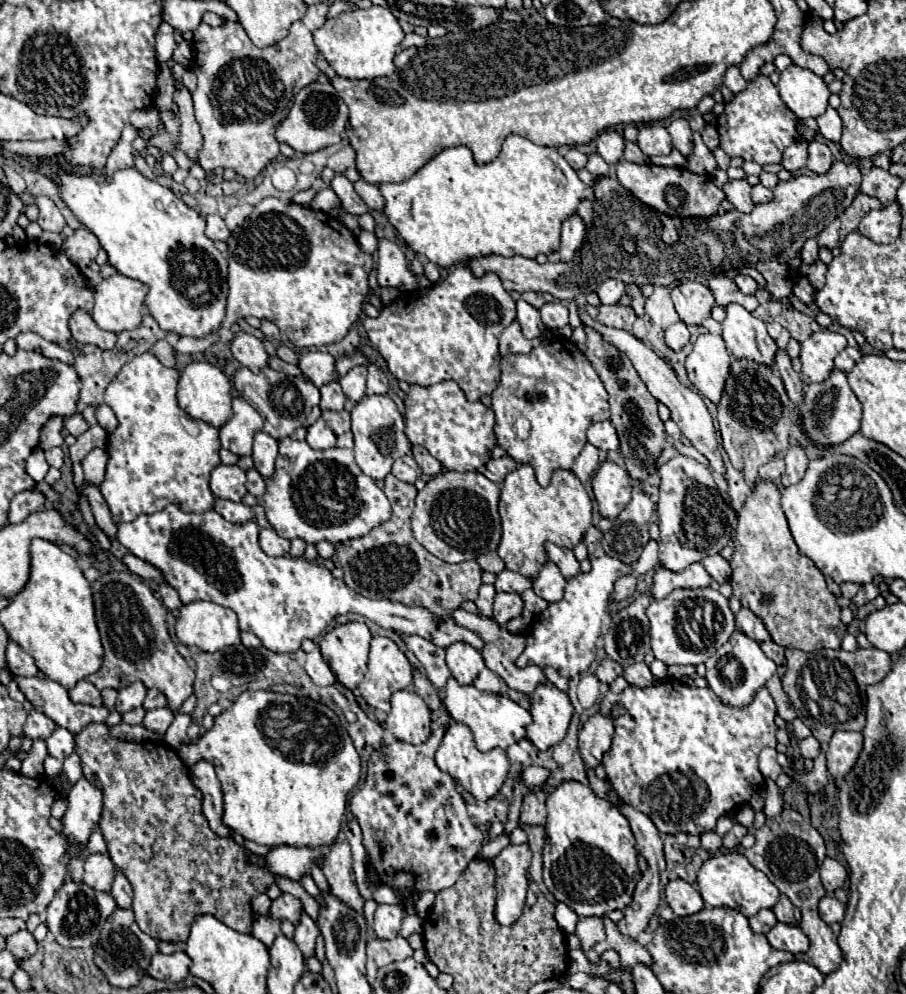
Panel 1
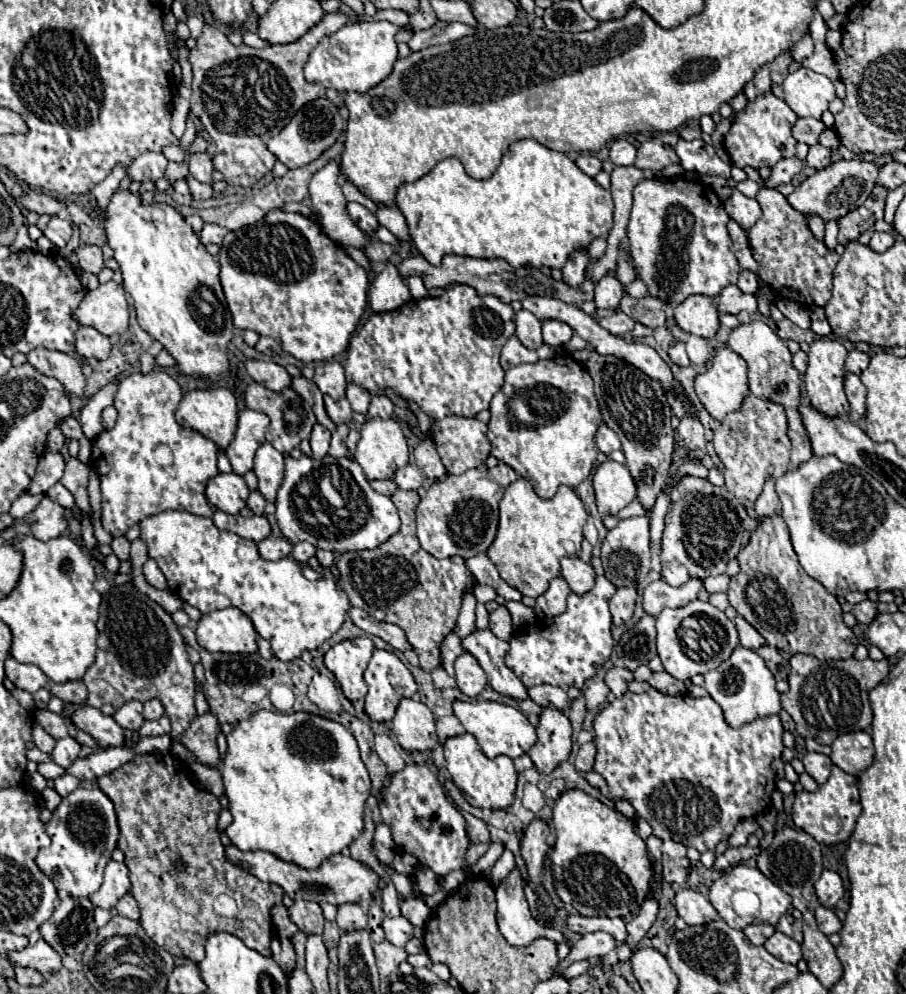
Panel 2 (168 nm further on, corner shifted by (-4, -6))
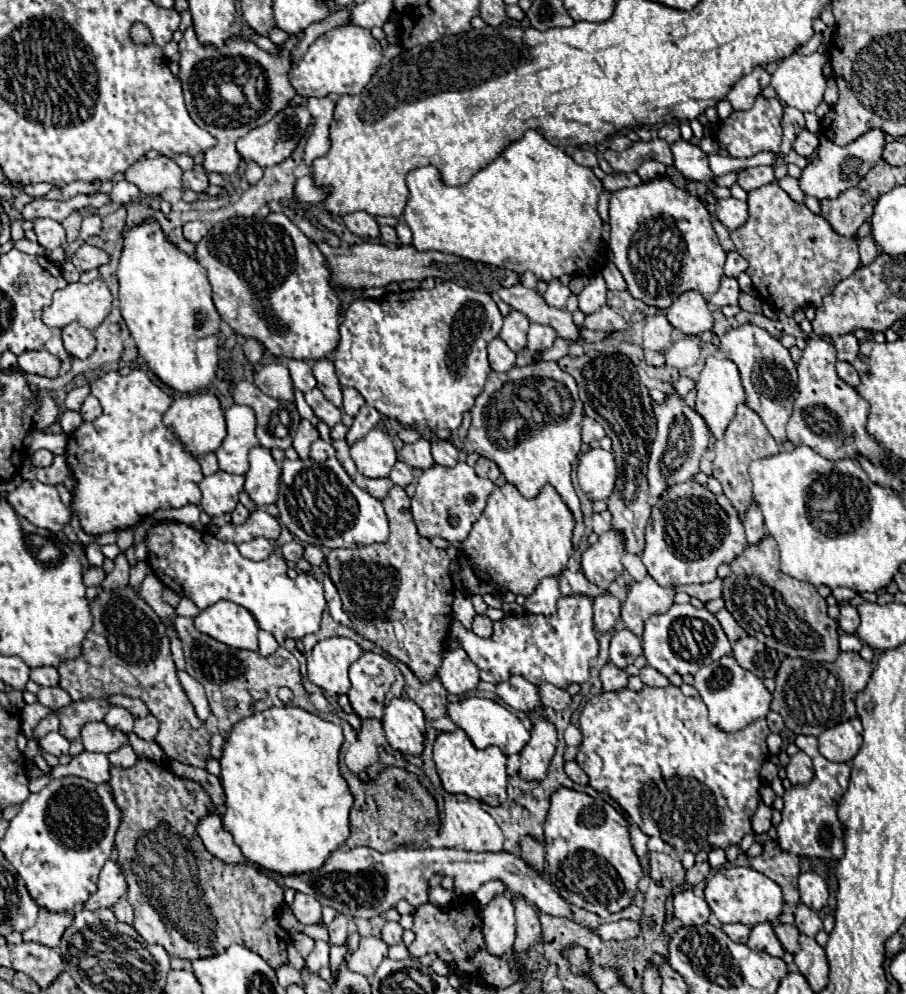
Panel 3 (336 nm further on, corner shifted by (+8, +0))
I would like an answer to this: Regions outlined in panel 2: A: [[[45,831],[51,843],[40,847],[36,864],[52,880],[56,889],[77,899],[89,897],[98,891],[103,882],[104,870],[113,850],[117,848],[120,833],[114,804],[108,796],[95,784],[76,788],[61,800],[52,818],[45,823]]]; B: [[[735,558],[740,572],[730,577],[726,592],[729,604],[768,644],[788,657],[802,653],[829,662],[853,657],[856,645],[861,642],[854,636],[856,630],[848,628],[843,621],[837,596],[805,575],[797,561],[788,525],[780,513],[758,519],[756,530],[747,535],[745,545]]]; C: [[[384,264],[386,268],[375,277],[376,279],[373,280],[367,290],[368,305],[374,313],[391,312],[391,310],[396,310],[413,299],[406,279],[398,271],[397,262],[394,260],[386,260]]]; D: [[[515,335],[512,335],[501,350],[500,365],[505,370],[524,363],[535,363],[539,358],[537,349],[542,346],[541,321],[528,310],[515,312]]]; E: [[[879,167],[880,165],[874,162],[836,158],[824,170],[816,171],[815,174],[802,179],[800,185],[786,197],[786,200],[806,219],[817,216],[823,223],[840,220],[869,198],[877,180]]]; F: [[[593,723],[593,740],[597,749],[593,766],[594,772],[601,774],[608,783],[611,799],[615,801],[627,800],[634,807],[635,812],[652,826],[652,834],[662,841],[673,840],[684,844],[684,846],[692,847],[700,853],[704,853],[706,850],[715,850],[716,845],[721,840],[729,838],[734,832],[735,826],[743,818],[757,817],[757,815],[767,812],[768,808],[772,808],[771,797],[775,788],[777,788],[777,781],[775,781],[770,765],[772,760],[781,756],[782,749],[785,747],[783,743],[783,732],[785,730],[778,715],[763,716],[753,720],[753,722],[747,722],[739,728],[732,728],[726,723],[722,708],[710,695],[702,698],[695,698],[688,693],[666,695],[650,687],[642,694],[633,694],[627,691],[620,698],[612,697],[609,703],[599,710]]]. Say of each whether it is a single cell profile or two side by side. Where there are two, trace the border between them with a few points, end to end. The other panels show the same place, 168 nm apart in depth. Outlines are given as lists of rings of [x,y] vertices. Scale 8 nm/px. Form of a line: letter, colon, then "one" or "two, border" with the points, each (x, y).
A: one
B: one
C: one
D: two, border (514, 335), (527, 347), (536, 350)
E: one
F: one

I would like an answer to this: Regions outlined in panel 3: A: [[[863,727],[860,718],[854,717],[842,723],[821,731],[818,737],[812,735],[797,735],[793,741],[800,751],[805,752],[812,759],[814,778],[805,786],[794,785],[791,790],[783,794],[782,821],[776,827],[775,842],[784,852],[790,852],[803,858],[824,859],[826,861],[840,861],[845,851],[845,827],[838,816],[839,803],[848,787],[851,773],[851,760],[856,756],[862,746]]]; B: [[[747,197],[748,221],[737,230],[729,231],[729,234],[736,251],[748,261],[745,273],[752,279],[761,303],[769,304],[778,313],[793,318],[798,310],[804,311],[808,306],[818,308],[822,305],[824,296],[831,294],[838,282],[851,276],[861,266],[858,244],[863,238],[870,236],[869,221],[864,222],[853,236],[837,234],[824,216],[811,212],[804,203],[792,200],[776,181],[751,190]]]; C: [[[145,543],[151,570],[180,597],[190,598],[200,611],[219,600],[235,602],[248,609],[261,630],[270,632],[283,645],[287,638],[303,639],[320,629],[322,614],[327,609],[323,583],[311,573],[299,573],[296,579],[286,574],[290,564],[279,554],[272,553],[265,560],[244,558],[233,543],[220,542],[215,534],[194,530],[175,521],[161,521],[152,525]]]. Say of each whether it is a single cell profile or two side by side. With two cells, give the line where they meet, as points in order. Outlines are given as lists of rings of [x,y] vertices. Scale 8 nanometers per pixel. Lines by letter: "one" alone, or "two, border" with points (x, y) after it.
A: two, border (817, 737), (817, 748), (826, 758), (832, 761), (850, 763)
B: one
C: one

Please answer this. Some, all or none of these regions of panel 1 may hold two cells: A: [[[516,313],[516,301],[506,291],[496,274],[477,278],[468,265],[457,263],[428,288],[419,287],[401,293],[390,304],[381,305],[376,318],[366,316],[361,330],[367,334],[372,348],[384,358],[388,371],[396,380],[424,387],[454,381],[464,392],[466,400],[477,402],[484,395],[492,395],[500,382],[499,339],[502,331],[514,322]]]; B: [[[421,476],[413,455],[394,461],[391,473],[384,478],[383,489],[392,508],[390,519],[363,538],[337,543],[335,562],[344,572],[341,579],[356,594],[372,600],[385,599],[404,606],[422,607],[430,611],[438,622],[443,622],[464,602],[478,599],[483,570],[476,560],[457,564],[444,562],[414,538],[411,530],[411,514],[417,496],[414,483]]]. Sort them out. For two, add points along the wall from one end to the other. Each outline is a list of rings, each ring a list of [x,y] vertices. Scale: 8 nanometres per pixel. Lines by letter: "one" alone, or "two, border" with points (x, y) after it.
A: one
B: two, border (391, 474), (402, 480), (413, 484)

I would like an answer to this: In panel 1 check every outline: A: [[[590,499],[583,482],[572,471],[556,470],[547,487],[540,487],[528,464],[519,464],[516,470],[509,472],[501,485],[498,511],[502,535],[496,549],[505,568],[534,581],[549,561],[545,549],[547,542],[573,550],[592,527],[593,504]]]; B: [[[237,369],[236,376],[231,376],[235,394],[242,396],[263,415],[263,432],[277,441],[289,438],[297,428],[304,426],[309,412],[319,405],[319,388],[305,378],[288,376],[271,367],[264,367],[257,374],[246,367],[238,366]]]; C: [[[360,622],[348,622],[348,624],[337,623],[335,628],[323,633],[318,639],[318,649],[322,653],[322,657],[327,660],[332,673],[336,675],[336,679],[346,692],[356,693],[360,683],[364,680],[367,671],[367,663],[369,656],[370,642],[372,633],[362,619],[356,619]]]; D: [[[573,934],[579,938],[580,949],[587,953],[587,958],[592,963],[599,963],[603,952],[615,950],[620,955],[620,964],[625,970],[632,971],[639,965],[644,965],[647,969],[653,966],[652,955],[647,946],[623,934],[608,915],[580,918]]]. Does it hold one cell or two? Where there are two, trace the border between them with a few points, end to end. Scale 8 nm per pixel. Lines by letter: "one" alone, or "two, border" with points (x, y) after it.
A: one
B: one
C: one
D: two, border (600, 916), (605, 937), (586, 952)

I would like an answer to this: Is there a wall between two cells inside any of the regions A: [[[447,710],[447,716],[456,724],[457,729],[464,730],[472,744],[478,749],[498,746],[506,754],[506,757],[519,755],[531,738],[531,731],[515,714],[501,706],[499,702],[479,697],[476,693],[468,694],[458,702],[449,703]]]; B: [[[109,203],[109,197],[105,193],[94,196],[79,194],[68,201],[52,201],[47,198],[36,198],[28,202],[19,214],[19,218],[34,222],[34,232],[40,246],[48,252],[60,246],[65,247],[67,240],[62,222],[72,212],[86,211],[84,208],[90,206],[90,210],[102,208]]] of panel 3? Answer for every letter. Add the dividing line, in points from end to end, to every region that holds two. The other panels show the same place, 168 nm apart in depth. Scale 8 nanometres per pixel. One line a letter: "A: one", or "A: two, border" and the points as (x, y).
A: one
B: two, border (33, 221), (37, 217), (51, 217), (61, 223)

